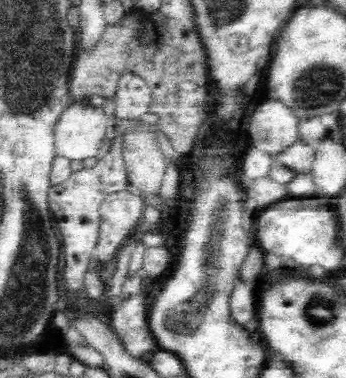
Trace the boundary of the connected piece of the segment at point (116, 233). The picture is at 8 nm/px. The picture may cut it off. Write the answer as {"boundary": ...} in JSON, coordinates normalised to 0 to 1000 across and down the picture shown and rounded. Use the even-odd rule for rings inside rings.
{"boundary":[[[367,503],[306,516],[286,542],[289,606],[272,675],[289,701],[321,690],[387,598],[410,582],[416,553],[410,516]]]}

